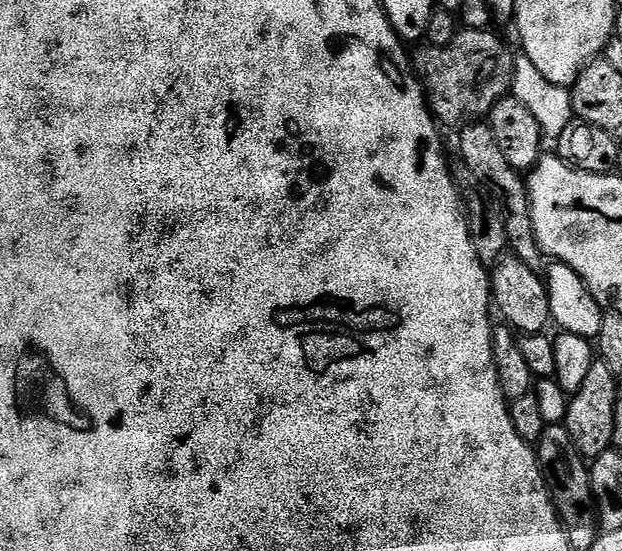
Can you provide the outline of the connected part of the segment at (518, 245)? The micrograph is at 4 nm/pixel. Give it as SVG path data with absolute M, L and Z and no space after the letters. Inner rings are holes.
M474 120L461 127L462 135L458 138L458 150L462 153L462 166L484 187L490 195L495 208L502 217L502 230L506 233L505 243L513 257L524 260L524 264L535 268L541 267L544 255L536 240L536 232L530 215L530 192L523 175L500 152L500 144L496 144L496 136L492 136L492 128L482 120Z

